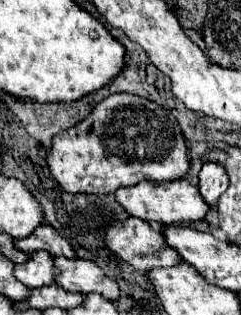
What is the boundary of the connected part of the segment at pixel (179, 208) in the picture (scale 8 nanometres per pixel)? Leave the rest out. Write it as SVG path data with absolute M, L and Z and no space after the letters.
M187 179L161 181L161 183L139 181L137 185L117 189L113 195L115 195L115 201L129 215L135 215L143 221L159 223L159 225L171 225L171 223L177 225L177 223L187 223L187 221L201 221L209 211L209 205L199 195L199 189L195 185L191 185Z

